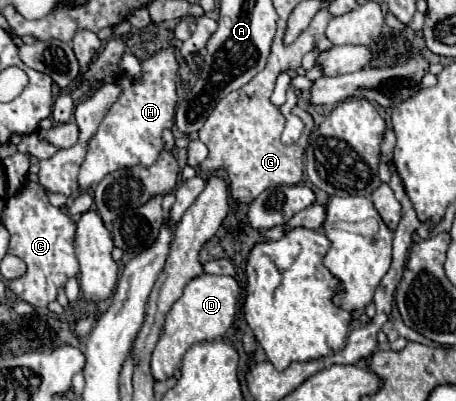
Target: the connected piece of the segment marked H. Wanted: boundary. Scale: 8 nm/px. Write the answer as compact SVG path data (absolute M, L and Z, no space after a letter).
M172 49L160 51L148 57L142 63L142 81L120 77L118 83L122 87L122 95L106 113L104 121L100 123L98 131L90 137L86 147L86 159L80 167L80 189L92 187L106 173L118 171L122 167L138 165L152 165L158 153L164 149L162 131L170 129L174 123L174 107L176 107L176 53Z

